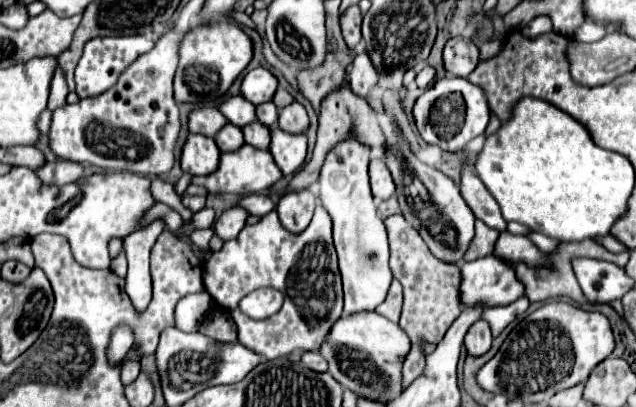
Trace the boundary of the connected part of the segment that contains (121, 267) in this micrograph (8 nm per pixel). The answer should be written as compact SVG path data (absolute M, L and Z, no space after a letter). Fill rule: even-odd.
M123 247L121 248L120 255L117 258L111 260L111 270L115 272L119 277L125 278L127 274L127 259L124 253Z

